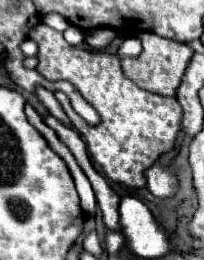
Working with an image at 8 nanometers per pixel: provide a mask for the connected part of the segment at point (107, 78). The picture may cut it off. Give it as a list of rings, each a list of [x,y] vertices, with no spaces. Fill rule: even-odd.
[[[46,24],[34,26],[28,32],[28,38],[38,44],[36,72],[50,82],[68,80],[84,96],[84,100],[90,102],[94,110],[100,114],[102,122],[90,126],[84,118],[80,118],[72,110],[66,94],[54,92],[66,116],[84,138],[90,158],[102,168],[108,180],[124,184],[128,188],[144,188],[146,186],[144,172],[162,154],[172,152],[176,146],[176,136],[180,132],[180,122],[182,122],[182,108],[178,100],[138,88],[130,78],[122,74],[120,60],[114,54],[90,52],[80,46],[78,48],[70,46],[60,32],[48,28]]]

